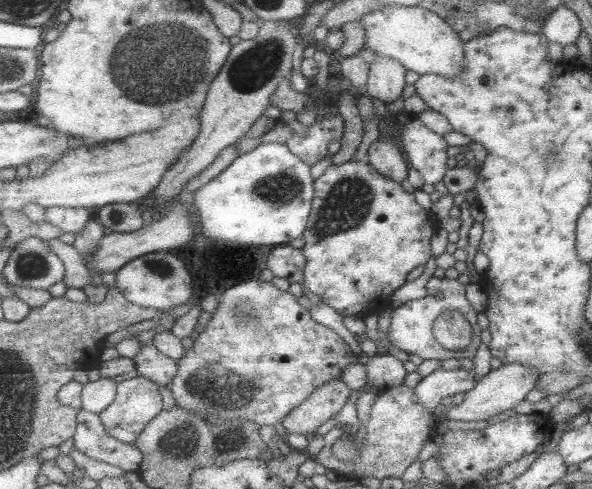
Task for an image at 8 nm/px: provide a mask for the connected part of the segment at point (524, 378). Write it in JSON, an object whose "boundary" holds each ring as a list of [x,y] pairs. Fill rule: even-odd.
{"boundary":[[[516,362],[514,364],[506,364],[499,369],[490,371],[488,375],[482,378],[480,382],[466,394],[465,401],[461,405],[453,406],[449,411],[450,418],[459,420],[460,422],[480,422],[486,420],[491,422],[502,412],[508,412],[516,408],[522,400],[526,400],[526,396],[537,388],[541,372],[529,368],[527,364]]]}

